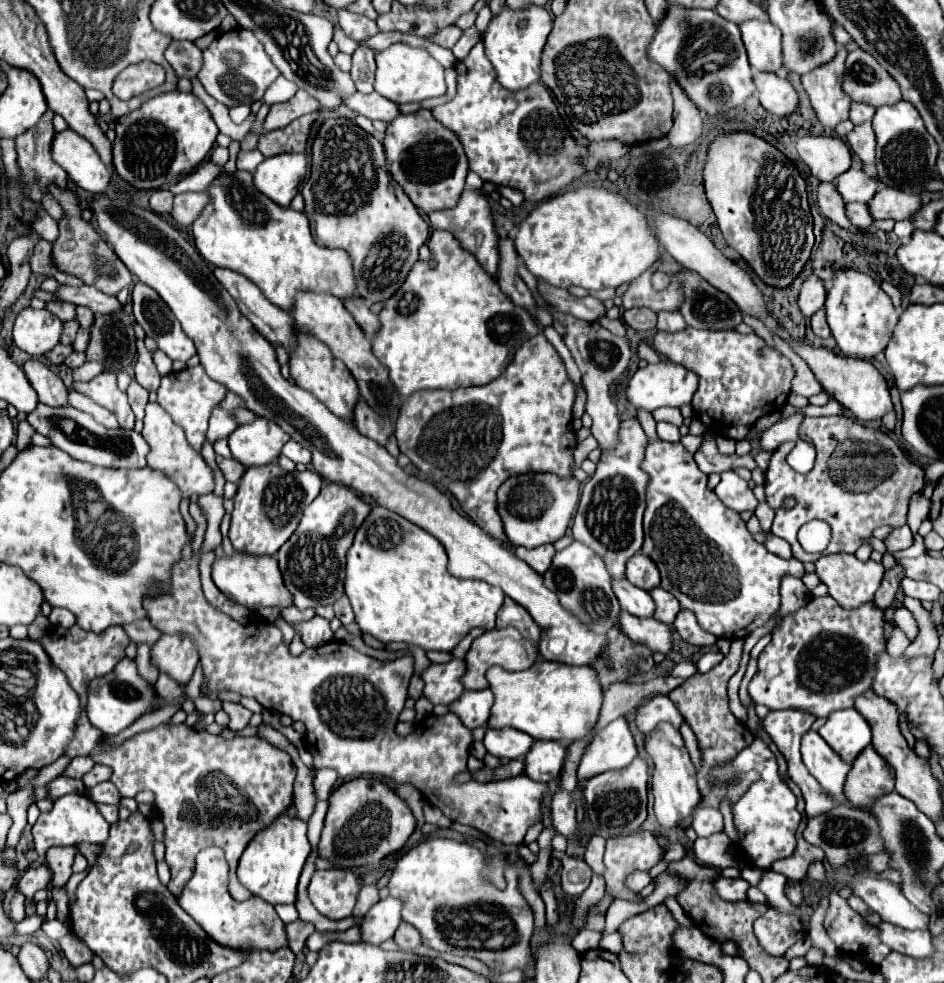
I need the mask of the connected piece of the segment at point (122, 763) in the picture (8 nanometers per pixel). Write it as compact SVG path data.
M160 725L114 747L98 739L90 759L112 769L110 781L122 797L134 797L144 789L154 793L154 805L164 823L166 863L172 873L168 889L174 895L180 895L180 889L192 877L198 851L220 847L230 865L230 895L236 901L252 897L238 883L236 865L252 837L272 825L292 803L296 767L288 753L262 737L224 739L184 725L170 729Z

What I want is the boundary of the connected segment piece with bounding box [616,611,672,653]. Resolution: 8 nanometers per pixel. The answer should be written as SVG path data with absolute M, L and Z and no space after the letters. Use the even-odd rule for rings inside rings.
M620 611L616 625L620 627L620 631L632 639L634 643L646 645L652 651L660 651L660 653L668 653L672 647L672 637L670 637L670 627L656 621L656 619L640 619L634 617L626 611Z

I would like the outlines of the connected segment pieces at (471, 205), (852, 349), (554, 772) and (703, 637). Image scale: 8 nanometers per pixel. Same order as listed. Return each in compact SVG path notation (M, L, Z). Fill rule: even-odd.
M464 189L460 201L456 203L456 207L450 209L442 209L442 211L432 211L426 213L430 219L430 225L434 229L448 229L462 245L462 249L470 251L482 265L482 269L494 279L498 281L498 265L500 265L500 251L498 251L498 233L494 229L494 219L492 219L492 211L490 211L490 203L488 197L482 189Z
M846 269L834 277L834 285L826 297L826 315L832 337L844 357L872 359L876 357L890 341L896 327L896 311L892 299L880 289L880 285L858 271Z
M534 741L532 749L524 759L526 763L524 773L534 781L550 783L560 775L564 755L566 745L560 741Z
M682 609L674 621L674 627L676 631L680 633L680 637L692 645L700 645L700 647L708 647L708 645L714 645L716 643L716 637L708 631L704 631L698 621L696 621L696 615L688 609Z

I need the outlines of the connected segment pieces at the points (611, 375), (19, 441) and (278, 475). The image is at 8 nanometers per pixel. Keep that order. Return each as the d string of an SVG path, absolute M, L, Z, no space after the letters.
M552 309L554 315L554 329L562 335L566 347L570 349L580 373L582 373L582 383L584 389L588 393L588 403L586 403L586 413L592 417L592 435L596 437L598 445L602 451L610 451L616 449L618 445L618 433L620 433L620 413L616 409L616 403L612 399L612 385L618 381L618 377L628 369L628 363L634 355L632 349L632 341L624 335L614 335L612 331L604 329L598 323L588 323L582 319L576 319L572 315L566 313L556 313Z
M20 421L18 423L18 429L16 429L16 445L18 445L18 451L26 449L30 445L30 437L34 435L34 429L28 421Z
M268 463L262 467L248 467L238 483L238 493L234 497L234 511L230 523L230 541L236 551L244 551L250 555L274 555L296 531L304 509L318 497L322 489L322 477L316 471L284 471L280 465Z

